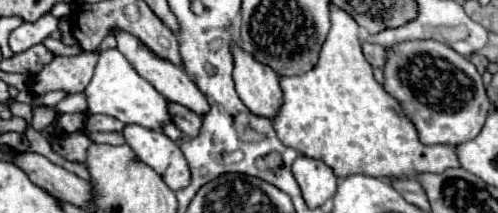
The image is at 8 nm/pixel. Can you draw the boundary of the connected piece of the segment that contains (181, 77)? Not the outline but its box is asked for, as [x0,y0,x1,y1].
[112,28,208,116]

